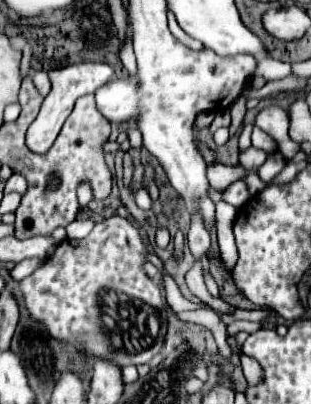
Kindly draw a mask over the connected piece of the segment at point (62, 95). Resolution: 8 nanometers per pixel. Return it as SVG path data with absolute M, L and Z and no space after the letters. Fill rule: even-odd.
M77 63L77 65L69 65L69 67L63 67L63 69L51 71L49 79L51 79L53 89L45 97L37 119L27 129L27 147L33 153L41 153L41 155L51 149L51 145L57 139L57 135L59 135L59 131L63 127L63 121L71 113L75 101L79 97L83 97L83 95L95 93L101 85L105 85L107 81L111 81L113 79L113 69L109 65L105 65L105 63Z

